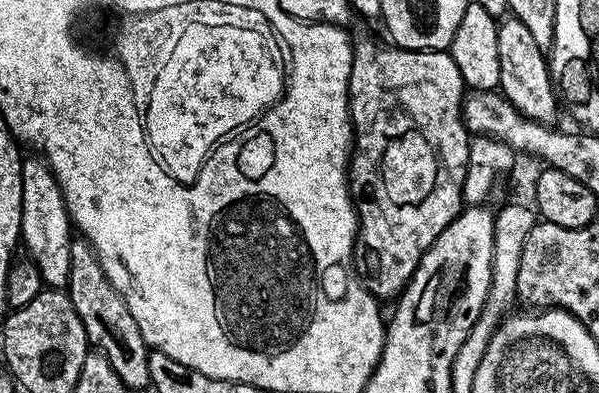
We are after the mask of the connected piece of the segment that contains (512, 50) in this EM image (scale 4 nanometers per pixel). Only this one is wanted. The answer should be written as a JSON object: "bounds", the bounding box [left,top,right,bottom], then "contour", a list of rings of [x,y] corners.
{"bounds":[497,17,559,125],"contour":[[[512,17],[500,20],[497,32],[499,33],[499,88],[502,95],[519,113],[527,118],[534,119],[536,123],[546,125],[556,124],[557,103],[559,107],[559,95],[555,90],[555,80],[549,74],[549,60],[546,52],[535,45],[535,37],[527,30],[523,21]]]}

